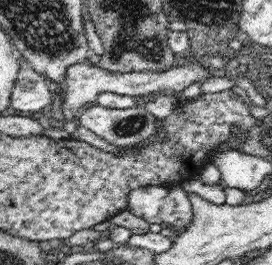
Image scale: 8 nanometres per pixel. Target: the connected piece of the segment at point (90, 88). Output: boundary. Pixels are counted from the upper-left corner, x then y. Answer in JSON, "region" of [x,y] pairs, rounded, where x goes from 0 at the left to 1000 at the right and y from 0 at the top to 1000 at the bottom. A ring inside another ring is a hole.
{"region":[[[706,230],[688,238],[688,245],[695,249],[636,253],[614,272],[540,272],[529,264],[474,275],[408,272],[353,249],[324,249],[320,242],[268,245],[254,253],[250,291],[239,298],[246,313],[239,370],[228,381],[224,404],[217,404],[217,426],[224,426],[239,449],[246,449],[246,442],[272,445],[290,434],[305,411],[353,392],[371,351],[419,351],[423,358],[489,366],[563,358],[563,351],[577,355],[585,343],[643,343],[658,351],[713,306],[754,306],[779,287],[783,268],[754,268],[746,253],[732,257],[724,234]]]}

